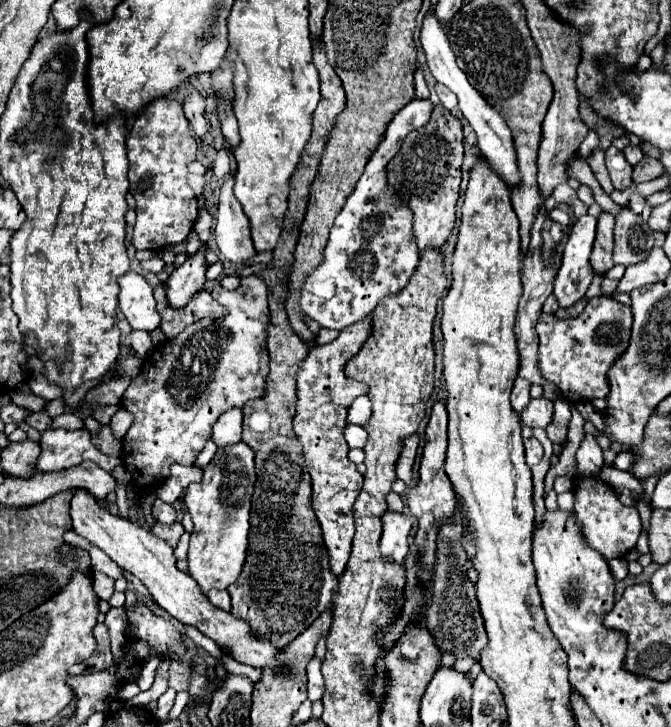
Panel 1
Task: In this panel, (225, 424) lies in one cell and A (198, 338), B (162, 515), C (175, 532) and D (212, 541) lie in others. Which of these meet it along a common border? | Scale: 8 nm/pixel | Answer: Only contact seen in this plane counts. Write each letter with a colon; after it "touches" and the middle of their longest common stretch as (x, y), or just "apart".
A: touches (219, 417)
B: apart
C: apart
D: touches (230, 443)

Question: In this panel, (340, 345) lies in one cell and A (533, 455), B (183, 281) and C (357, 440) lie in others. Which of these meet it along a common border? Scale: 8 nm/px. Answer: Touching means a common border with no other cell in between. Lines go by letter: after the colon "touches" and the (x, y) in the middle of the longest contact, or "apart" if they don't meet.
A: apart
B: apart
C: touches (345, 438)

